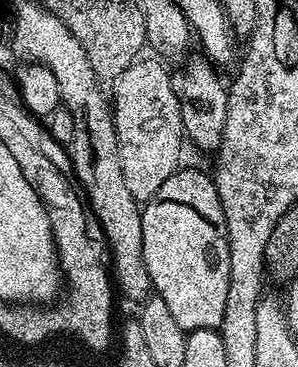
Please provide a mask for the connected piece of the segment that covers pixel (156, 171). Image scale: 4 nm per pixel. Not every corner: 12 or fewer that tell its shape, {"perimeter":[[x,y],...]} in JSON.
{"perimeter":[[137,58],[111,83],[131,197],[179,170],[182,102],[170,68]]}

